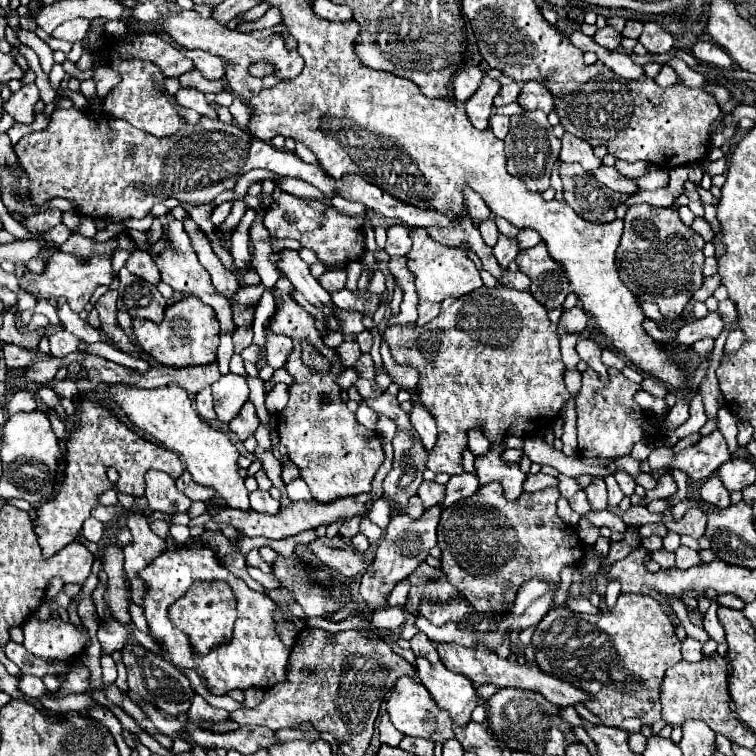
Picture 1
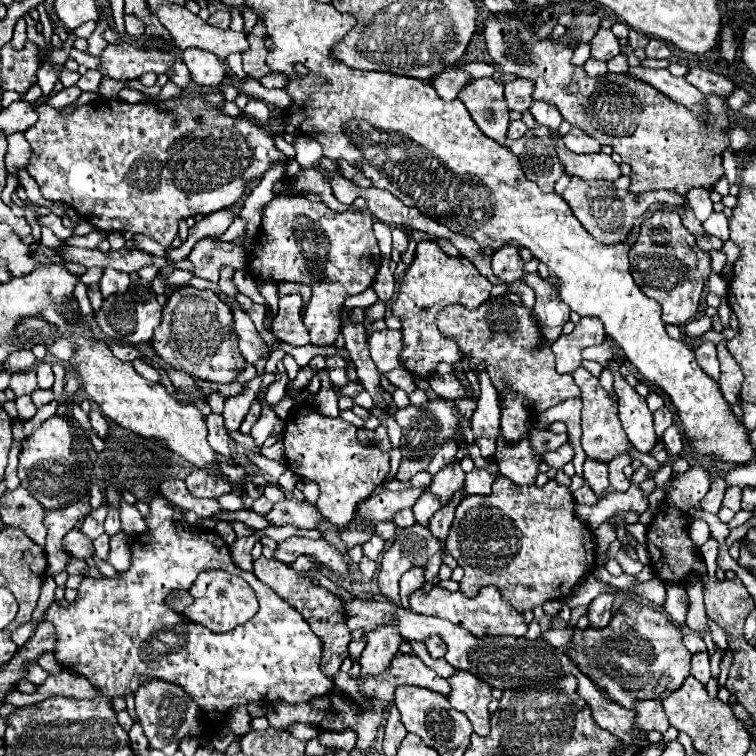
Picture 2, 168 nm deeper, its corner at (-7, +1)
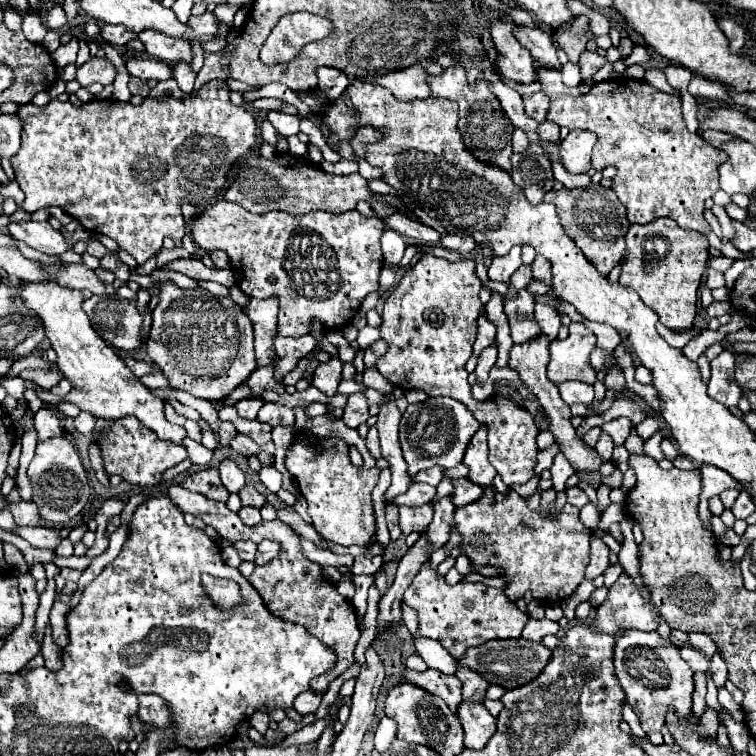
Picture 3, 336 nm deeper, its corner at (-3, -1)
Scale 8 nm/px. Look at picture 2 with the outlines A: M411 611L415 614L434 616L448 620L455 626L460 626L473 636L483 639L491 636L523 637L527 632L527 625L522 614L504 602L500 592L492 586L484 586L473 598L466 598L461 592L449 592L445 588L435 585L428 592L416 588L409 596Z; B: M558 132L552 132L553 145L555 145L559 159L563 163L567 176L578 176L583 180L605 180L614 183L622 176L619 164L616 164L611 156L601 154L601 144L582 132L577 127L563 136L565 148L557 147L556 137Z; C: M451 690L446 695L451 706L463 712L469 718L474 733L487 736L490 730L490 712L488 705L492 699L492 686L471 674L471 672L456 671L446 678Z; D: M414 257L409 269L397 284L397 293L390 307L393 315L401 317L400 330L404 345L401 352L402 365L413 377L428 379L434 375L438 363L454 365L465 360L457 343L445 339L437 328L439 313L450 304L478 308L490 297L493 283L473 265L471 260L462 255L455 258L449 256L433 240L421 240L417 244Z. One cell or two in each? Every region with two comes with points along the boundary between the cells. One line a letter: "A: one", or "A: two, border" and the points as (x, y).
A: one
B: two, border (566, 146), (575, 153), (600, 153)
C: one
D: one

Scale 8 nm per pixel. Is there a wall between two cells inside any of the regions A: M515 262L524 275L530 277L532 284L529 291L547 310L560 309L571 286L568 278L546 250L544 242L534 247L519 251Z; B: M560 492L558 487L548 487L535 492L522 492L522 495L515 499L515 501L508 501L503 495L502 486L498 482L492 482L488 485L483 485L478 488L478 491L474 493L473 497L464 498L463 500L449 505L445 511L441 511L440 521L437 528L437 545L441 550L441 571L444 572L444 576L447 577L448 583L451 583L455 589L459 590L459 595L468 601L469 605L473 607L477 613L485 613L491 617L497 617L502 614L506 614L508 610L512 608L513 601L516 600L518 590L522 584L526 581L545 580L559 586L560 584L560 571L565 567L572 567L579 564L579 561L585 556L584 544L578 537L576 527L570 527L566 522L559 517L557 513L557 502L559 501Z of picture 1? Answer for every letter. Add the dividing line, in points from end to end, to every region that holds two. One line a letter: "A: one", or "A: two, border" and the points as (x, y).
A: one
B: one

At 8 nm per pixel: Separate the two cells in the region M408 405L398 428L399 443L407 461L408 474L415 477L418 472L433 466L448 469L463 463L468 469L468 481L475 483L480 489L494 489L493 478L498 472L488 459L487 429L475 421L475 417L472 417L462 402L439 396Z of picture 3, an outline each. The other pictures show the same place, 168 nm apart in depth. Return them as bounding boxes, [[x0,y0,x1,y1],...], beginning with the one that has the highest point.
[[398,397,479,477],[462,426,498,489]]

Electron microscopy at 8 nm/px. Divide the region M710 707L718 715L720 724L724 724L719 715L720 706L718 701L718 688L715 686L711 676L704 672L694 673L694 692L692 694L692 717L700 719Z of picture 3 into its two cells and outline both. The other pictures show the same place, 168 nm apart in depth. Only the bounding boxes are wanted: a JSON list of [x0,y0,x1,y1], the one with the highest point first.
[[692,672,707,719],[705,674,724,724]]

